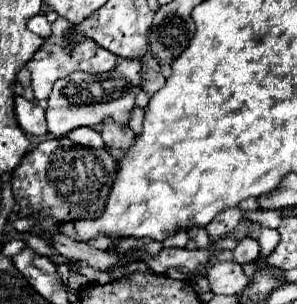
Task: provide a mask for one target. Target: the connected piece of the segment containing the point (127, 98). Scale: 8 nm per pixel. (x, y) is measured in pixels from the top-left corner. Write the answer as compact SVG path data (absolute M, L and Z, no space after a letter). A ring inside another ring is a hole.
M121 59L111 73L91 75L75 71L65 79L59 79L51 91L47 107L47 125L49 133L63 137L77 127L95 127L105 119L113 119L119 125L129 123L131 111L135 107L135 95L141 83L141 63L139 59ZM99 77L99 79L97 79Z

